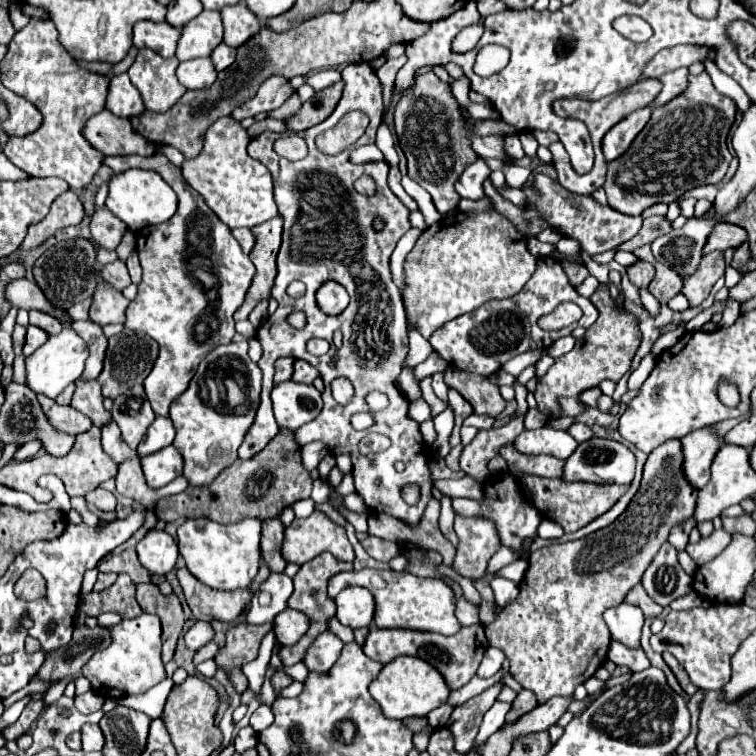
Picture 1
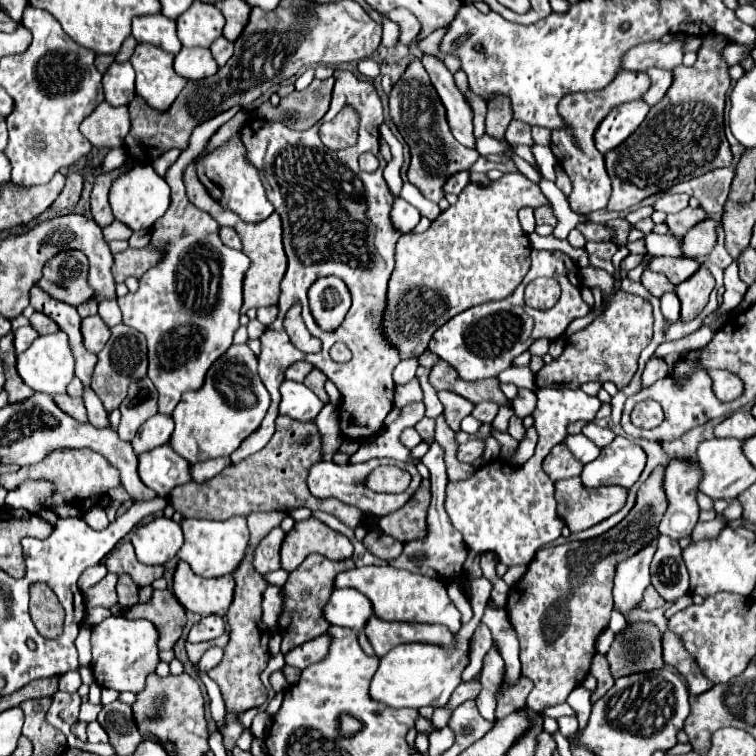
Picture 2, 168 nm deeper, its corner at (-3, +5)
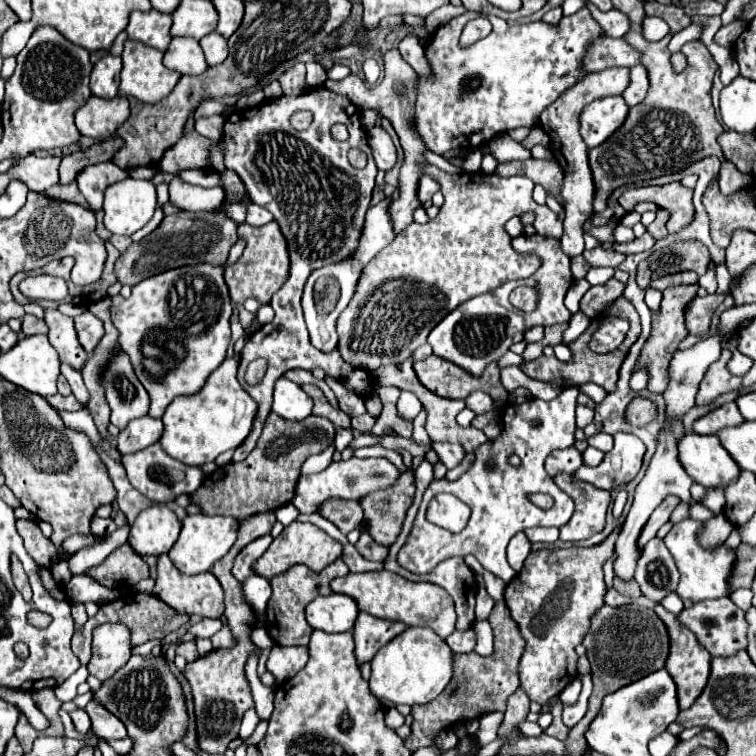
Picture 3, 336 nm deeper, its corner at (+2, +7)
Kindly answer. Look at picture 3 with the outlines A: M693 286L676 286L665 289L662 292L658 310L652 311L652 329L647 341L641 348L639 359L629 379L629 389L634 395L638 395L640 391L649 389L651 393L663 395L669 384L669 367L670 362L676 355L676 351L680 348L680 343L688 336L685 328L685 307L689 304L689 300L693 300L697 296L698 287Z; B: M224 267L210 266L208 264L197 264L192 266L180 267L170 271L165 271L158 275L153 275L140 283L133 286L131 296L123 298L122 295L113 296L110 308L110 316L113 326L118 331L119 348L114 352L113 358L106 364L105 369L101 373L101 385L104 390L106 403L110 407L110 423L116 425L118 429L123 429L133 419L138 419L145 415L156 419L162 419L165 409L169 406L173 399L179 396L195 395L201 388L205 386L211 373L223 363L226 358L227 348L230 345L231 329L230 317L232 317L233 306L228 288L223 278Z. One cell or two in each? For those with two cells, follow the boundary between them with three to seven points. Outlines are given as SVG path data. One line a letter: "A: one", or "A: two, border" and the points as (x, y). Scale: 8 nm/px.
A: two, border (633, 372), (641, 368), (646, 372), (648, 375), (646, 387)
B: two, border (119, 348), (128, 356), (136, 378), (149, 397), (147, 414)

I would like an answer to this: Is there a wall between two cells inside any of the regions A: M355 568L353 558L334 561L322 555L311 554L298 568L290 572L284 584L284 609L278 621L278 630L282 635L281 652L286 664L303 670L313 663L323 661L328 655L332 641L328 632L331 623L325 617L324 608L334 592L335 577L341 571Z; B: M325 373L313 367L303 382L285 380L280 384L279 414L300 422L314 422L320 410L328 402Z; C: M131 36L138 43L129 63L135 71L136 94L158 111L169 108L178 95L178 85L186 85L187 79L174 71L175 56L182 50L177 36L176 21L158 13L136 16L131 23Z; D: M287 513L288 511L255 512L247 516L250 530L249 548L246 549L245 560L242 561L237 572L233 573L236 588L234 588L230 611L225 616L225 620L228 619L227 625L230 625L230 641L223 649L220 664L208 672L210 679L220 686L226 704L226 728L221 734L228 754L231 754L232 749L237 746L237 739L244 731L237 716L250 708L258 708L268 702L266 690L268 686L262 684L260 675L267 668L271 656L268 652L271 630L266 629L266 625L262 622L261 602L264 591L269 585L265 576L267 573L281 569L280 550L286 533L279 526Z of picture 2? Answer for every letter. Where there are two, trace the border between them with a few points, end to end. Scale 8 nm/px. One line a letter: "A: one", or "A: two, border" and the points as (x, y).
A: two, border (327, 632), (292, 648), (284, 654)
B: two, border (303, 381), (314, 393), (324, 404)
C: two, border (138, 43), (149, 42), (175, 55)
D: two, border (278, 526), (275, 526), (261, 540), (253, 552), (253, 566), (261, 574), (265, 575)

